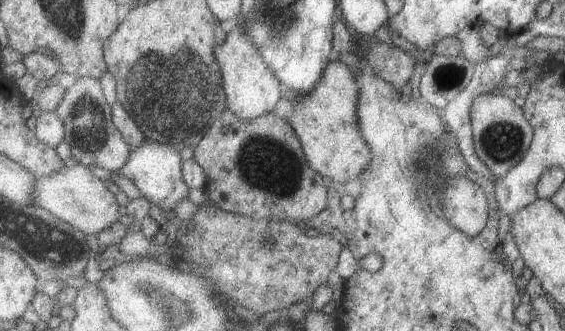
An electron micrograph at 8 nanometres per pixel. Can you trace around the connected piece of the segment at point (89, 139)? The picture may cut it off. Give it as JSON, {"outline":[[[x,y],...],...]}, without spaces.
{"outline":[[[79,78],[68,91],[57,113],[65,121],[66,129],[69,131],[66,142],[71,145],[73,156],[83,164],[93,164],[113,173],[120,173],[123,167],[130,163],[133,151],[115,124],[114,107],[107,101],[101,81]]]}

